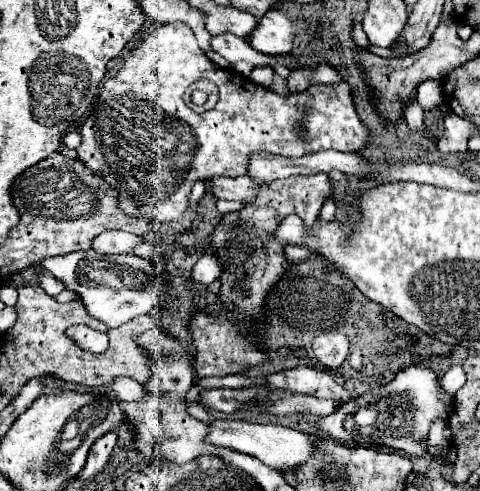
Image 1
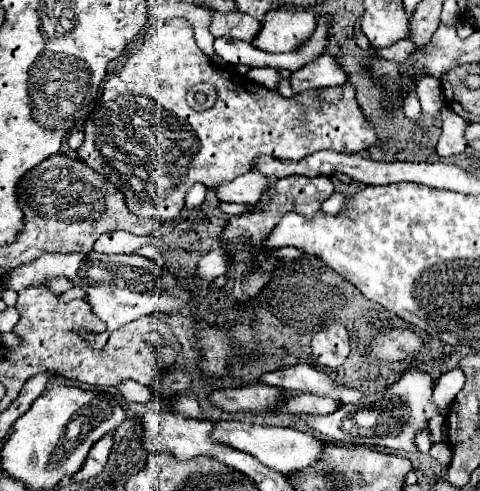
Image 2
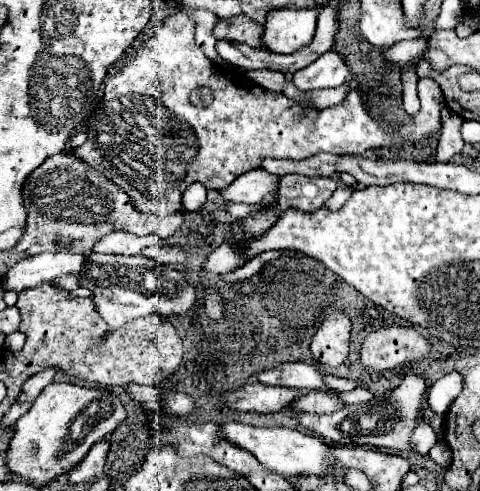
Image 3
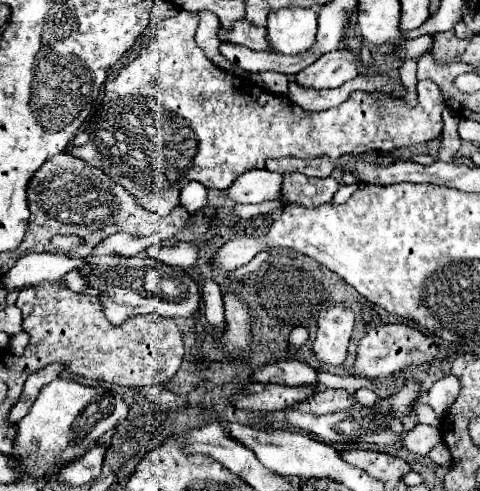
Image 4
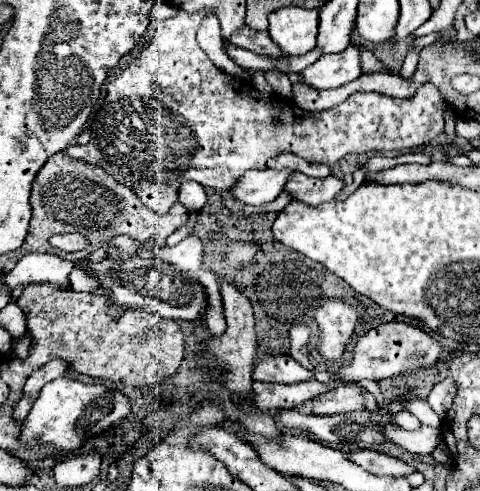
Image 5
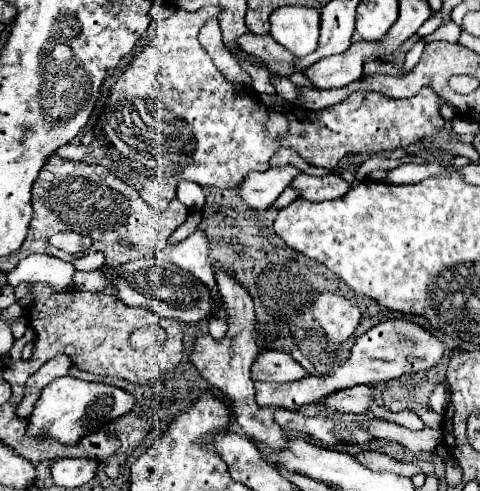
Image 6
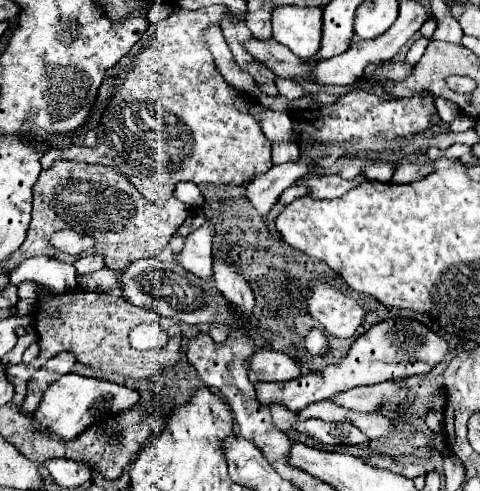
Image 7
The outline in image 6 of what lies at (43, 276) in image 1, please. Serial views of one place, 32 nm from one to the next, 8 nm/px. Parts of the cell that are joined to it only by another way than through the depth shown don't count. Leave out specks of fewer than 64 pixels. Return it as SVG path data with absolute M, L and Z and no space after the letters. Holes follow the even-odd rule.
M76 270L72 280L74 280L76 290L88 290L88 292L102 292L102 290L106 290L110 286L106 276L102 272L98 272L98 270L94 270L94 272Z

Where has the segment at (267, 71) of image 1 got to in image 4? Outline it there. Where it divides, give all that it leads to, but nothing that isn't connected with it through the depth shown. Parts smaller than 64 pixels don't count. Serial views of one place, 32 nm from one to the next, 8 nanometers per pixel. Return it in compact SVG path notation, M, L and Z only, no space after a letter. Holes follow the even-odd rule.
M250 72L248 78L264 88L268 88L270 92L274 94L284 94L288 92L288 80L284 74L278 74L278 72Z

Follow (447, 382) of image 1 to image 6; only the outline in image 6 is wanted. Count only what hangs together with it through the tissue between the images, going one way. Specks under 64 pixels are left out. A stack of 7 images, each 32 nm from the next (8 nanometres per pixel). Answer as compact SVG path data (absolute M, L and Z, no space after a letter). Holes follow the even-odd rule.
M442 382L442 384L438 384L436 388L434 388L434 392L430 394L430 398L428 398L428 404L430 404L430 408L434 410L434 412L438 412L438 414L444 414L444 410L448 408L448 404L450 404L450 396L448 396L448 384L447 382Z

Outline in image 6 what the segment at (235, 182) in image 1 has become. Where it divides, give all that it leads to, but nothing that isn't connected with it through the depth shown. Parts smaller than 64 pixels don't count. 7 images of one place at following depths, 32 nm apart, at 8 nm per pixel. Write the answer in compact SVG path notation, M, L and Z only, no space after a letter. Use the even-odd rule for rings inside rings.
M294 166L268 168L266 172L250 172L238 186L238 196L246 200L258 212L266 212L272 202L284 192L284 188L298 176L300 170Z

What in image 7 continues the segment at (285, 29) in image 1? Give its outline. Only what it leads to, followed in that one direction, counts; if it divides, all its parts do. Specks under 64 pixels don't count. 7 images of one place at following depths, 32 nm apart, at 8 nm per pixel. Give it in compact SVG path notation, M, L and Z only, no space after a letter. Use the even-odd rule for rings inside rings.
M278 6L272 12L272 38L300 58L316 54L322 38L322 10Z

